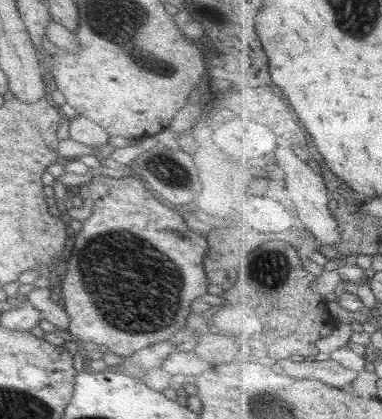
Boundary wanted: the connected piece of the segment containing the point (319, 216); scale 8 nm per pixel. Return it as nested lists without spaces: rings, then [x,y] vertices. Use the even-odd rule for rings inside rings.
[[[288,146],[278,150],[278,162],[280,162],[280,166],[284,168],[284,172],[288,176],[288,188],[290,188],[292,200],[298,206],[302,222],[316,234],[316,238],[320,242],[324,242],[324,244],[336,244],[341,239],[341,234],[338,228],[338,221],[330,210],[330,192],[326,188],[324,178],[310,164],[300,160]]]

